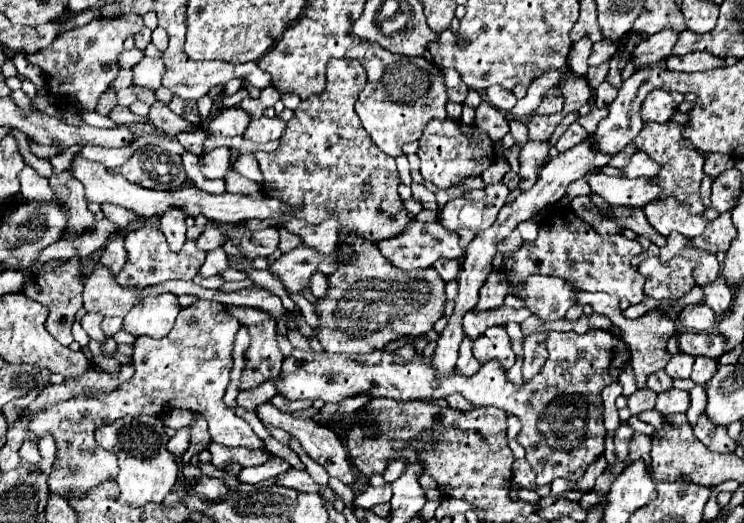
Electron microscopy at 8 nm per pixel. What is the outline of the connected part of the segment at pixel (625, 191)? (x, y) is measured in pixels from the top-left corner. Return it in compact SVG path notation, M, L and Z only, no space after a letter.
M587 173L585 181L591 191L603 197L609 205L637 205L643 207L649 201L657 199L661 189L659 185L651 185L649 179L625 179L625 177L607 177L601 173Z

